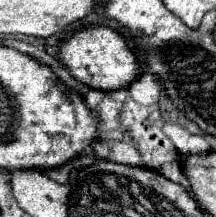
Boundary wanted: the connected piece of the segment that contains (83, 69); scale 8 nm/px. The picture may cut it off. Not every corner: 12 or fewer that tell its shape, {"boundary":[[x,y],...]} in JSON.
{"boundary":[[88,27],[62,45],[80,83],[126,89],[136,53],[112,27]]}

